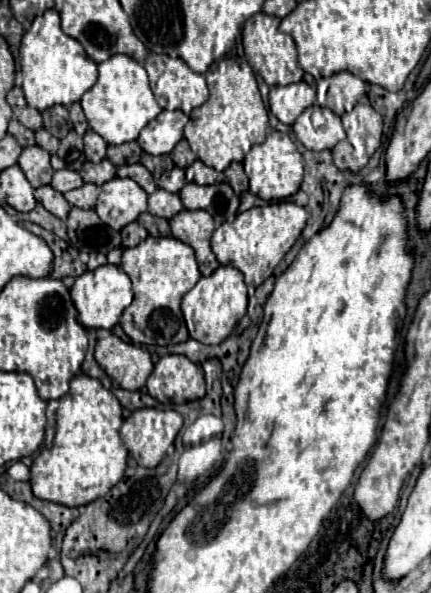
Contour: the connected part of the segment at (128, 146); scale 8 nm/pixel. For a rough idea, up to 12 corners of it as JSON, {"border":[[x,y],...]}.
{"border":[[138,142],[108,146],[114,166],[136,164],[142,156]]}

